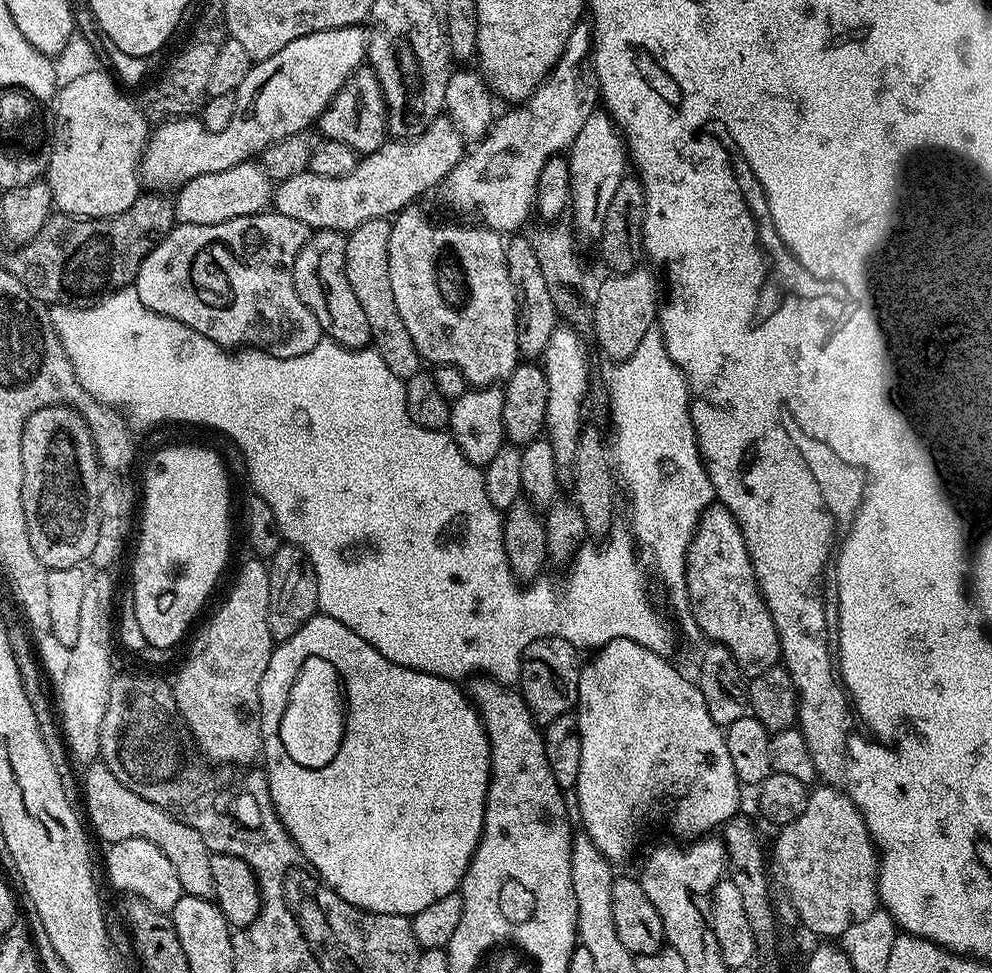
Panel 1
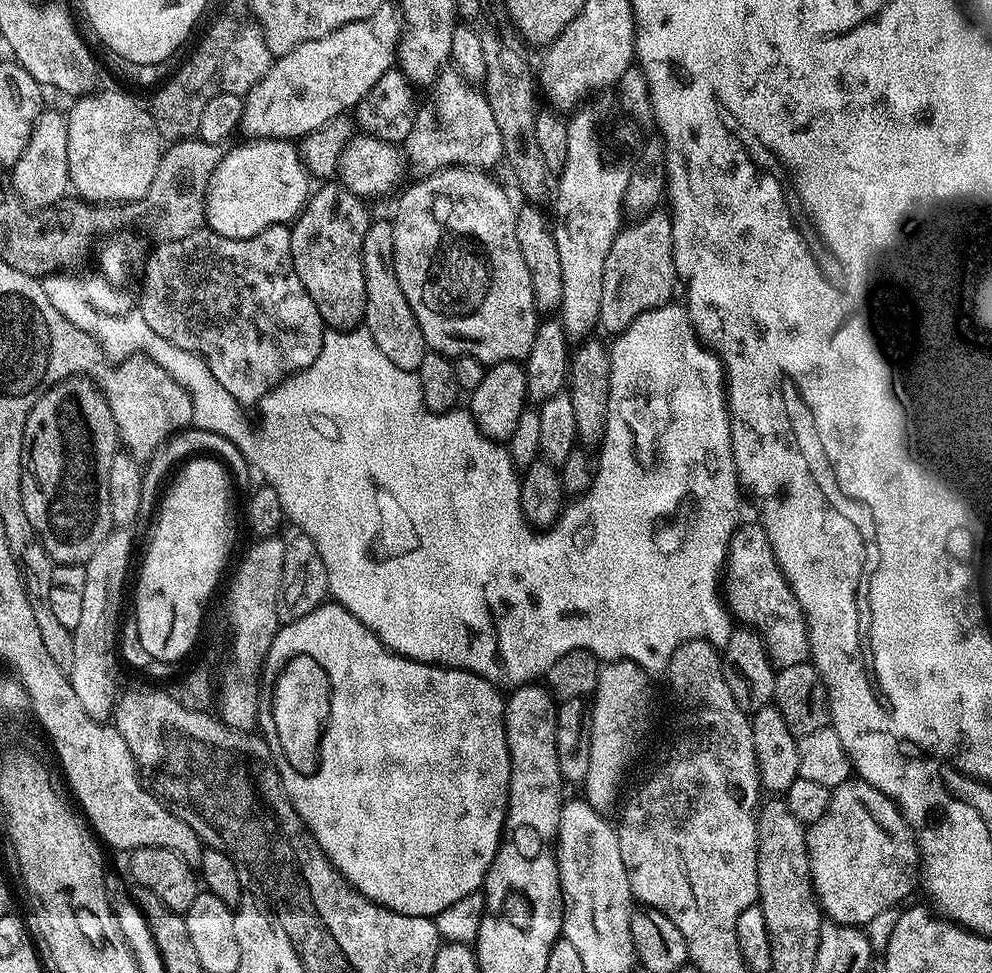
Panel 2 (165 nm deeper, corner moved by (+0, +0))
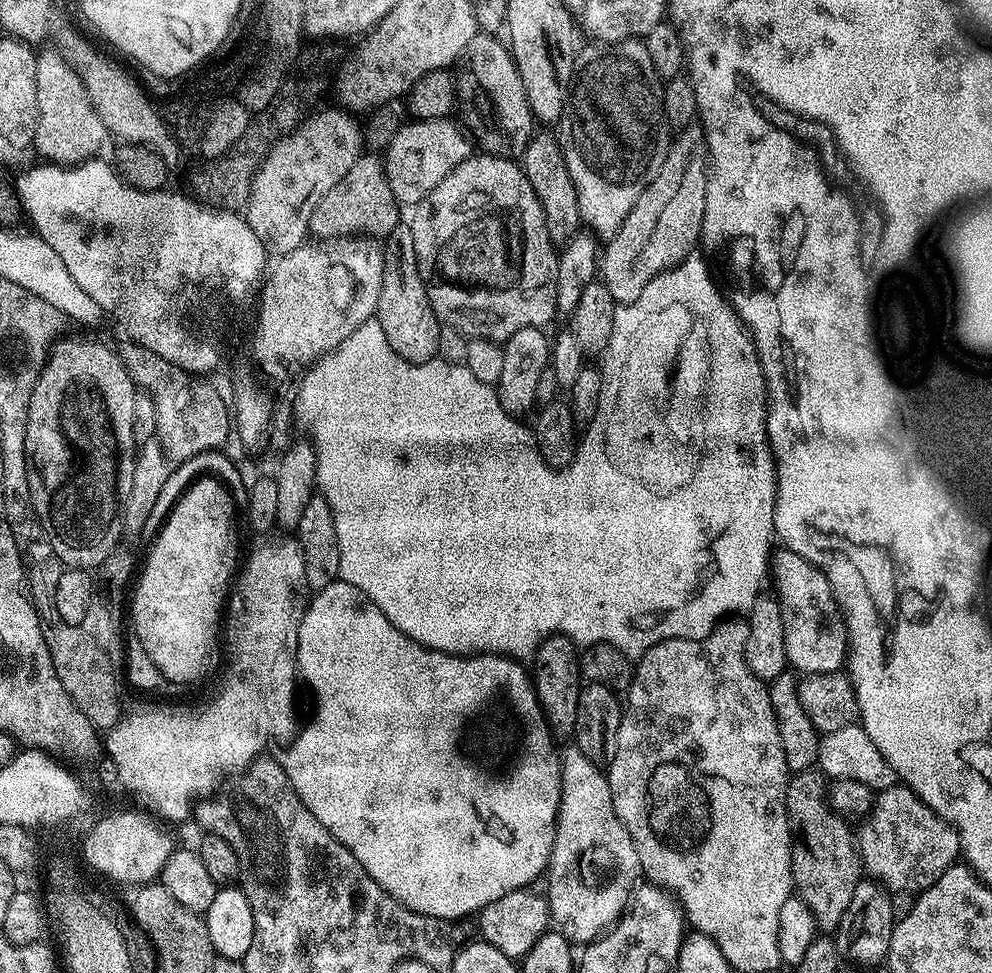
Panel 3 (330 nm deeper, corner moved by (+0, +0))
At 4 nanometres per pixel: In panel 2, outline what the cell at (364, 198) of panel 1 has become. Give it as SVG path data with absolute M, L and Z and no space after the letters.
M445 66L436 75L436 83L431 85L428 101L421 103L416 110L414 126L402 145L403 155L416 168L425 168L431 174L442 168L478 168L492 170L501 163L504 147L502 134L498 134L498 122L494 122L494 110L490 110L488 98L479 87L465 80L455 67Z

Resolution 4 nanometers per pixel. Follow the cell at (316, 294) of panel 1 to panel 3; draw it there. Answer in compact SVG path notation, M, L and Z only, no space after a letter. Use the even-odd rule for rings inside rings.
M375 153L362 154L338 180L326 190L312 206L308 231L315 239L334 236L371 234L386 238L400 222L395 191L387 184L383 161ZM360 232L360 233L356 233Z

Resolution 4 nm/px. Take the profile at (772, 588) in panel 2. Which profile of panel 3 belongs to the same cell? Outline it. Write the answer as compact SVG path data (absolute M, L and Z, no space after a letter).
M777 547L770 557L770 584L773 584L775 595L780 602L780 613L782 614L782 626L784 627L784 645L786 646L786 658L789 665L800 674L826 674L827 672L839 672L845 667L848 658L848 627L844 624L844 617L840 614L840 607L836 604L836 599L832 593L828 579L824 577L824 572L820 568L815 568L806 558L794 554L789 548Z

